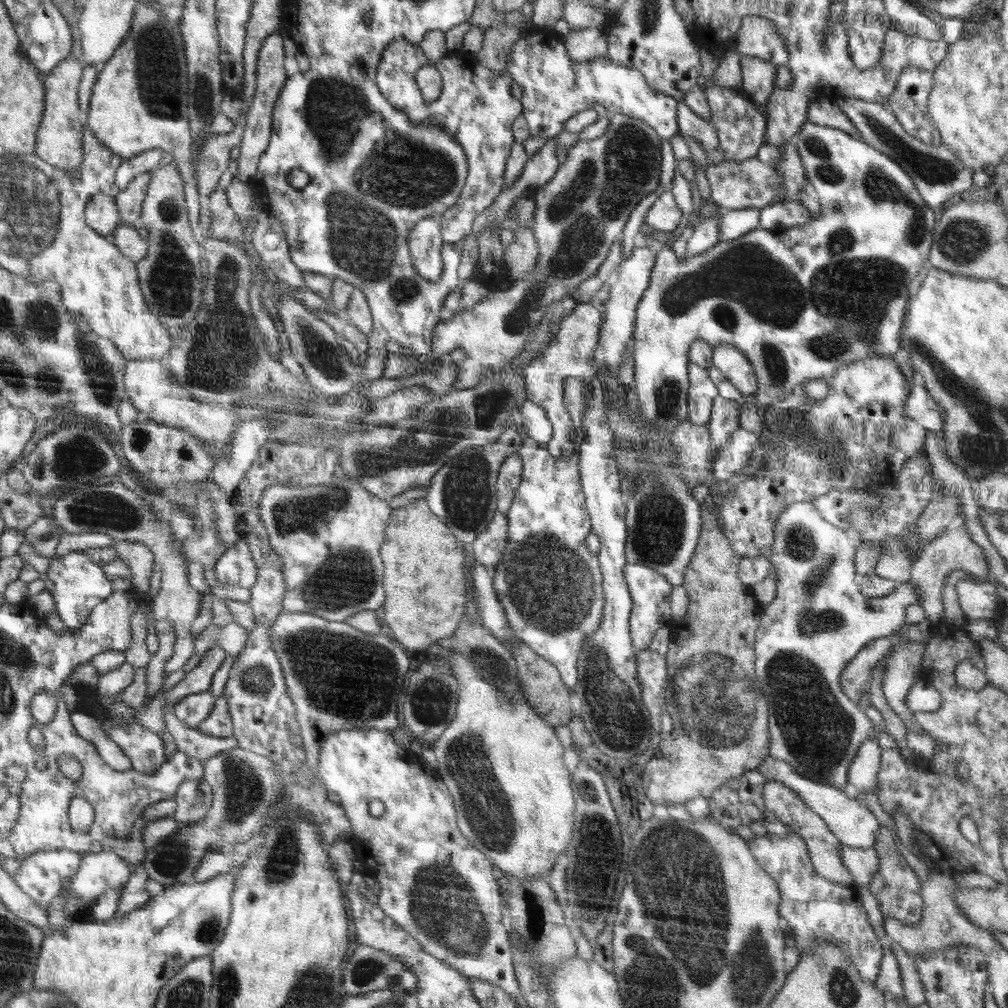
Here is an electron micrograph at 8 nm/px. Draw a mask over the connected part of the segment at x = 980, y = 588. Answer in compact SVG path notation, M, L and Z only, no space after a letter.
M976 580L957 582L955 585L960 608L968 619L995 620L998 612L1004 616L1003 600L991 582Z

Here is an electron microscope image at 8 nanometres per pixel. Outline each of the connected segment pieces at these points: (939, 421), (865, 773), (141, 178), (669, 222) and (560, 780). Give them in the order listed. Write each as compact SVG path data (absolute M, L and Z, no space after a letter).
M918 380L907 383L911 391L905 402L904 414L921 424L925 431L942 431L945 427L943 408L930 396L924 384Z
M796 502L796 504L790 504L780 514L776 521L775 526L775 539L771 544L771 553L768 558L771 562L770 574L776 576L776 598L770 603L764 606L764 612L761 616L760 626L756 631L756 640L753 644L755 652L755 670L759 683L762 684L762 696L764 696L767 711L769 712L769 737L770 746L769 754L765 756L765 759L760 763L758 770L764 775L767 781L776 781L784 783L786 786L792 788L796 794L827 824L827 827L832 831L832 834L839 840L840 844L844 846L846 853L842 854L842 864L849 870L849 873L854 879L854 884L859 888L861 897L863 900L864 908L866 909L867 917L869 918L869 924L872 926L874 933L878 936L878 939L885 940L885 929L883 928L884 918L880 913L879 904L877 898L869 891L867 884L870 879L873 878L874 873L877 873L879 867L879 856L877 850L874 850L871 846L875 843L874 832L876 832L876 817L874 814L863 804L861 799L865 792L874 791L879 795L880 782L877 782L877 772L881 765L881 754L883 749L890 750L891 748L897 748L896 740L888 733L884 732L884 719L881 714L876 710L876 707L871 706L867 712L862 712L856 707L856 703L852 702L842 690L840 686L840 675L844 670L847 662L850 662L856 654L862 650L869 642L880 637L888 637L892 641L892 652L887 656L886 669L882 678L882 690L885 694L886 700L892 710L896 713L896 716L900 717L900 720L905 724L908 732L914 732L916 734L926 734L926 731L922 729L919 722L913 716L913 712L905 705L905 700L910 688L916 680L923 677L921 668L923 666L922 657L925 653L927 644L921 642L914 642L908 640L909 628L904 626L905 624L905 610L907 606L913 604L919 604L919 594L917 594L917 588L908 580L904 584L893 585L891 591L883 597L872 598L865 597L862 593L863 586L861 581L856 576L855 569L855 552L858 549L858 543L856 539L852 537L850 533L833 524L830 524L827 520L822 518L820 512L816 510L816 507L812 505L812 502Z
M143 172L115 196L122 222L128 223L130 226L139 225L138 220L150 177L150 172Z
M668 190L664 191L650 207L645 224L655 230L672 233L678 226L681 216L681 210L675 203L673 194Z
M449 650L449 652L448 656L439 657L438 659L441 665L446 666L457 680L459 697L456 713L446 730L429 746L434 750L438 761L436 773L444 781L453 798L459 831L473 844L474 848L485 854L486 858L500 870L514 875L518 879L537 879L538 875L547 878L559 856L564 854L566 846L570 844L572 828L574 828L572 826L572 818L575 811L575 798L573 797L571 775L564 764L564 759L562 759L565 748L562 747L558 737L556 737L555 727L551 727L538 717L531 705L526 701L514 702L503 690L497 689L493 684L478 676L471 660L468 660L455 650Z

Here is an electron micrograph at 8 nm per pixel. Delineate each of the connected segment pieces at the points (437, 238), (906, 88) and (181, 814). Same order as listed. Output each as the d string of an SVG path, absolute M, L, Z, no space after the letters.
M433 217L422 219L418 228L410 231L409 248L413 255L413 264L418 264L418 272L430 282L436 282L443 273L441 257L442 233L440 225Z
M907 66L898 77L898 84L894 89L894 93L890 93L890 97L886 99L885 106L892 110L902 128L914 138L919 138L926 144L940 145L942 143L941 134L927 111L928 96L932 90L932 85L932 72L914 66Z
M204 778L186 780L172 800L177 804L172 815L178 826L192 825L206 816L211 808L213 792Z

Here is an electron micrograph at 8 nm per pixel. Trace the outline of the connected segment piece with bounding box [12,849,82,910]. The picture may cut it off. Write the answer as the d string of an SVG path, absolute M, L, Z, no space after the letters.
M56 849L46 851L36 851L31 857L22 861L21 867L12 874L14 882L26 893L30 898L37 902L46 910L50 900L56 897L69 879L78 872L80 868L82 854L72 852L68 849Z

